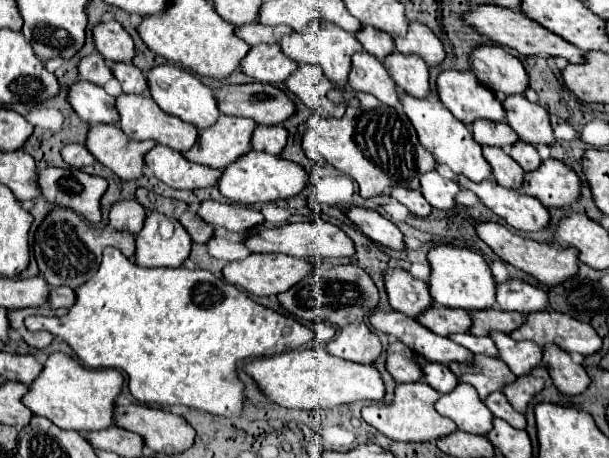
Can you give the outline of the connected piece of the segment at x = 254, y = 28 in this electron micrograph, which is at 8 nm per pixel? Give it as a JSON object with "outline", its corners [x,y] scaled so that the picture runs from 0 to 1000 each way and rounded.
{"outline":[[[424,46],[417,50],[407,50],[407,55],[397,55],[397,59],[388,59],[384,63],[394,85],[401,85],[411,103],[417,98],[427,98],[427,94],[453,94],[463,76],[476,72],[479,63],[470,59],[470,55],[453,55],[453,59],[440,59],[440,55],[430,55]]]}

